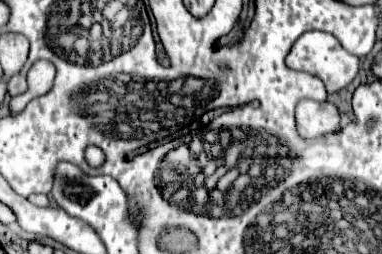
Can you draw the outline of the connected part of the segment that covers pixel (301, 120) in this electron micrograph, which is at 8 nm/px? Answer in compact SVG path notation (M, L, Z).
M301 99L295 109L297 131L301 137L319 137L339 129L339 109L333 103Z

